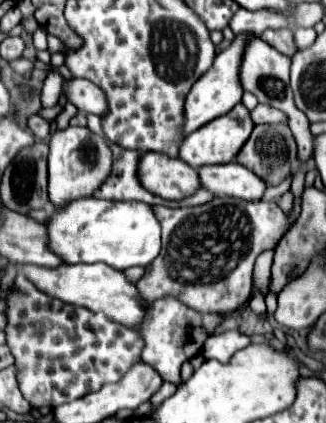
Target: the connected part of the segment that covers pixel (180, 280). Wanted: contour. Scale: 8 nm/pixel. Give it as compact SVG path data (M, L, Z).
M297 172L293 176L291 190L295 195L293 209L289 213L283 213L277 203L267 201L241 201L235 197L215 197L213 201L199 205L199 207L181 207L181 209L169 209L155 205L155 217L161 223L163 233L163 247L161 253L155 257L151 265L147 265L145 275L135 283L141 297L145 301L157 301L161 297L175 297L183 305L189 305L191 309L199 313L229 313L235 311L241 303L249 301L251 297L251 273L255 259L267 251L275 249L279 239L291 229L295 219L301 213L301 193L305 187L305 173Z

